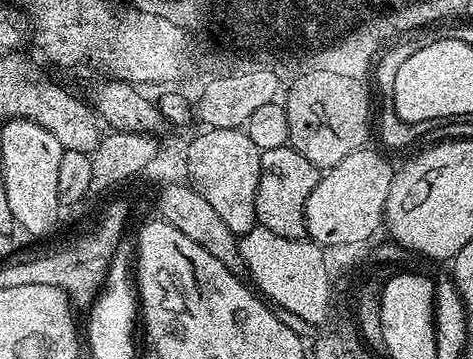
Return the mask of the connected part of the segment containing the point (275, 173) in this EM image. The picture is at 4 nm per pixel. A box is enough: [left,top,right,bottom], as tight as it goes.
[255,145,319,238]

